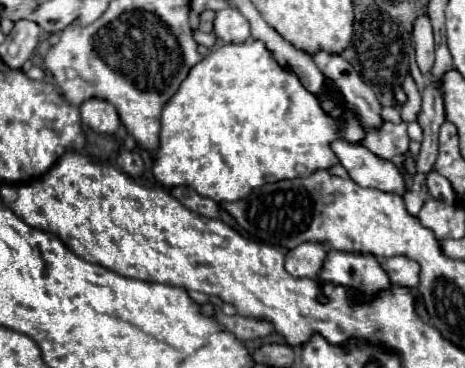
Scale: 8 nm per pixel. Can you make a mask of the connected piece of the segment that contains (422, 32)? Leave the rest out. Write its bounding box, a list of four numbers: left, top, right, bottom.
[413,16,435,74]

